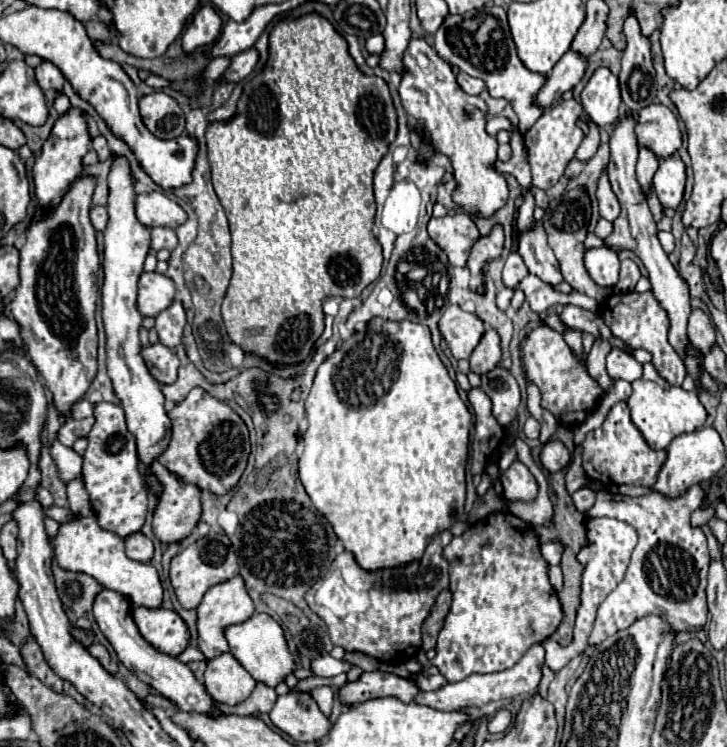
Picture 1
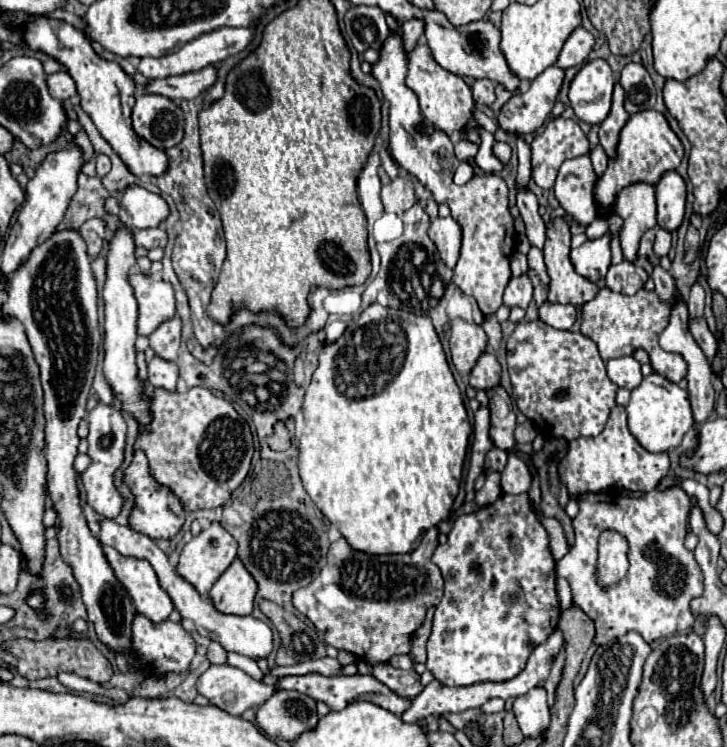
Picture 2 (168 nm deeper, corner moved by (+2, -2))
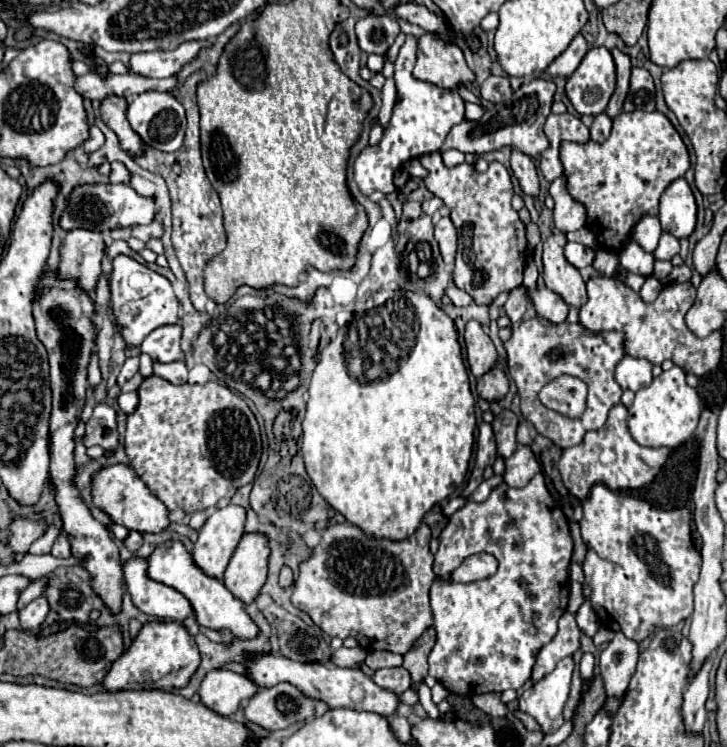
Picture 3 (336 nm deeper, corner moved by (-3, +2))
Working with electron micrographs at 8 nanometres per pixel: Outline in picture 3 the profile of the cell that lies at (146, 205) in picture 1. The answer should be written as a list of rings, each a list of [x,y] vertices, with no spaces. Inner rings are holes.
[[[99,183],[99,185],[83,185],[77,187],[69,199],[65,213],[61,215],[59,225],[65,231],[71,229],[91,229],[91,231],[105,231],[117,227],[133,227],[133,225],[147,225],[155,219],[157,205],[153,197],[139,195],[131,185],[113,185],[113,183]]]

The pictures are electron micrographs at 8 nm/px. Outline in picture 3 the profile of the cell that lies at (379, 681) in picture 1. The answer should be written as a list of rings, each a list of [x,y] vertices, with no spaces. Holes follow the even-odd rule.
[[[261,655],[253,657],[249,667],[249,677],[259,687],[273,687],[283,681],[295,685],[299,691],[303,691],[307,697],[325,701],[331,709],[347,707],[357,711],[375,711],[379,715],[393,715],[399,707],[399,697],[395,693],[389,693],[387,689],[381,689],[371,677],[367,677],[359,667],[355,669],[341,669],[331,661],[325,663],[299,663],[289,661],[283,655]]]

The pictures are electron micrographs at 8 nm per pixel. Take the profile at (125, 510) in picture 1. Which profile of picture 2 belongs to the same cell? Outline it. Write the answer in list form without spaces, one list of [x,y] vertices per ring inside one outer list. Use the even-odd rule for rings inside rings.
[[[96,405],[88,413],[90,433],[88,433],[88,455],[92,457],[92,465],[82,473],[82,483],[86,489],[86,501],[108,519],[116,517],[122,509],[122,497],[118,495],[112,475],[124,461],[124,445],[126,445],[126,423],[122,419],[122,413],[116,411],[112,405]]]

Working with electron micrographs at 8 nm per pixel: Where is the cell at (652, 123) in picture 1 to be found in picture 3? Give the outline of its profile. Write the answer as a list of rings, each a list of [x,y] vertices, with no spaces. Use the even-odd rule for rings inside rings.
[[[621,113],[613,121],[611,135],[605,143],[563,143],[561,145],[561,163],[565,167],[567,175],[567,189],[579,203],[587,209],[587,229],[593,231],[599,245],[611,253],[619,253],[623,243],[629,239],[631,229],[643,215],[657,215],[659,211],[659,197],[665,191],[665,187],[677,179],[683,177],[689,169],[689,153],[687,147],[677,133],[677,129],[671,125],[671,121],[661,113]]]

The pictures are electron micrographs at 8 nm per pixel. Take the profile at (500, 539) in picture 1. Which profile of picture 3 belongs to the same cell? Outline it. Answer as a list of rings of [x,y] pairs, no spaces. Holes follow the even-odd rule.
[[[535,475],[523,489],[499,485],[487,501],[467,501],[465,507],[449,517],[447,527],[439,535],[439,551],[435,553],[433,571],[437,581],[431,587],[433,627],[437,631],[437,643],[429,653],[429,675],[435,677],[447,691],[457,695],[475,695],[505,689],[523,687],[535,663],[535,657],[543,645],[547,645],[557,633],[557,621],[567,609],[569,599],[569,561],[573,553],[573,539],[569,535],[567,519],[561,507],[555,503],[545,487],[543,475]],[[473,553],[491,553],[499,561],[495,575],[473,583],[451,583],[449,569],[463,563]]]

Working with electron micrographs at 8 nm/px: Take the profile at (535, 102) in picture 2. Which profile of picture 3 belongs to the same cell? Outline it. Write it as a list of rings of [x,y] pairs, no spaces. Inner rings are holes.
[[[531,79],[529,83],[523,83],[511,97],[509,103],[497,103],[491,109],[485,111],[485,115],[479,121],[463,121],[455,125],[445,139],[441,151],[447,149],[459,149],[463,153],[487,153],[493,149],[499,149],[503,145],[513,145],[521,149],[529,157],[537,157],[543,149],[547,149],[549,141],[543,133],[545,119],[551,113],[553,95],[557,91],[557,85],[551,79]]]

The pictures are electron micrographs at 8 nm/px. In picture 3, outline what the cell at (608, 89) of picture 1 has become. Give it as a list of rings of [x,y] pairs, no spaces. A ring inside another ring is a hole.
[[[591,47],[567,81],[567,97],[579,115],[605,111],[615,91],[615,63],[605,47]]]

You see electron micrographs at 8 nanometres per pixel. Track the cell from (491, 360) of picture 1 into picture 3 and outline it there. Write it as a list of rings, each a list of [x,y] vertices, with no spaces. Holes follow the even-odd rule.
[[[497,365],[477,379],[477,393],[487,401],[497,401],[509,391],[509,377]]]

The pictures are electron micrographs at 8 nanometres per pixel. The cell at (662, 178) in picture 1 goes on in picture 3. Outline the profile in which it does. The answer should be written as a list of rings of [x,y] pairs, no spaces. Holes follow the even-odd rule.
[[[683,177],[673,181],[669,189],[661,195],[659,221],[663,231],[669,231],[675,237],[689,237],[697,221],[697,205],[691,193],[691,187]]]

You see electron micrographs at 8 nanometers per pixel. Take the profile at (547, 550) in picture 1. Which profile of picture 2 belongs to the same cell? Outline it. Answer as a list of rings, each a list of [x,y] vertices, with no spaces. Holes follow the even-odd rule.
[[[672,487],[666,491],[650,491],[644,493],[642,497],[626,497],[626,495],[616,495],[610,497],[608,493],[584,493],[578,497],[580,513],[574,519],[576,521],[576,543],[568,551],[564,559],[556,563],[556,575],[566,577],[572,593],[574,593],[574,603],[594,621],[596,627],[596,645],[604,645],[612,639],[622,637],[628,631],[638,631],[644,641],[654,641],[666,635],[672,635],[676,631],[688,631],[692,629],[696,617],[692,617],[692,611],[688,609],[688,601],[700,593],[700,569],[696,565],[694,553],[690,553],[684,547],[684,539],[688,533],[688,515],[692,509],[690,497],[680,489]],[[602,531],[618,531],[626,541],[628,541],[628,573],[626,579],[620,579],[618,583],[610,587],[600,587],[596,581],[596,561],[598,561],[598,537]]]

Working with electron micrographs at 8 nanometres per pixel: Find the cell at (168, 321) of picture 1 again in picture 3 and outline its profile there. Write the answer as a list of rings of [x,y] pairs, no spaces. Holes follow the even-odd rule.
[[[163,325],[155,331],[151,331],[145,341],[139,345],[141,353],[147,353],[153,357],[153,361],[161,363],[173,363],[183,359],[183,351],[179,347],[181,343],[181,325]]]

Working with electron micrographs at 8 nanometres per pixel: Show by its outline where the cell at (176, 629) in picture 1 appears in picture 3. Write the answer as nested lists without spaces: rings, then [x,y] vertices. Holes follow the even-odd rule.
[[[149,621],[141,627],[137,637],[133,639],[131,647],[111,665],[107,677],[103,679],[103,685],[109,691],[119,689],[137,689],[137,687],[153,687],[159,681],[163,681],[167,675],[173,675],[177,685],[185,687],[191,679],[191,675],[199,667],[199,649],[195,639],[189,635],[189,631],[177,623],[177,621]]]

